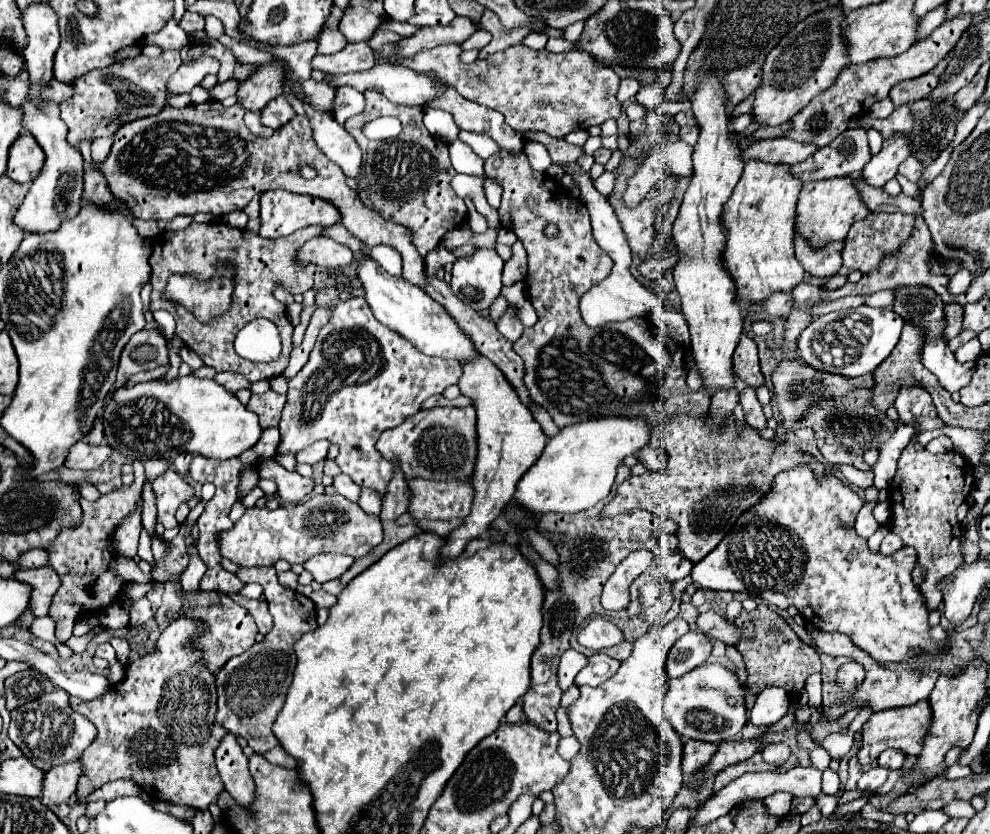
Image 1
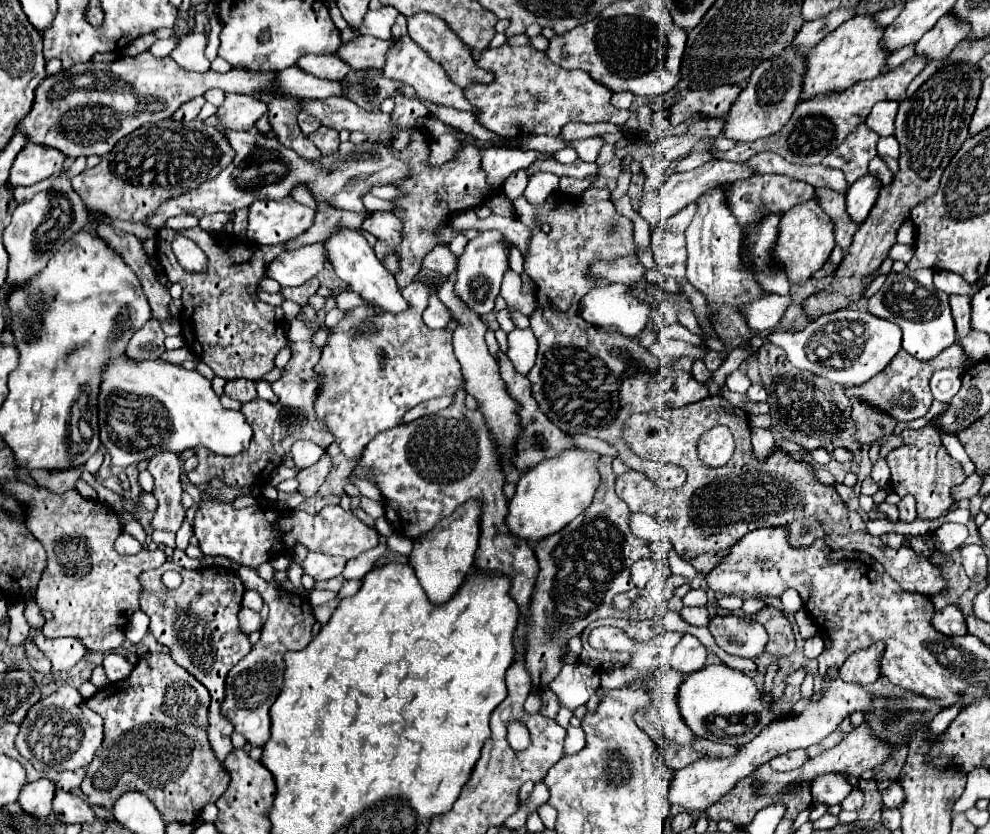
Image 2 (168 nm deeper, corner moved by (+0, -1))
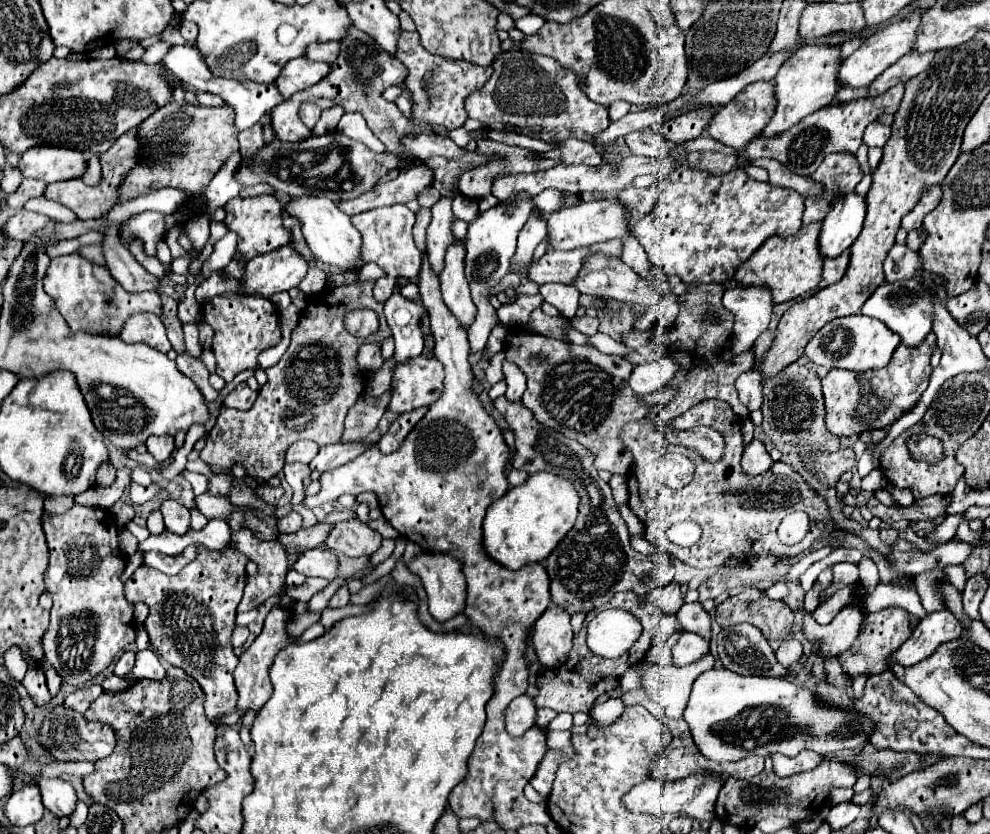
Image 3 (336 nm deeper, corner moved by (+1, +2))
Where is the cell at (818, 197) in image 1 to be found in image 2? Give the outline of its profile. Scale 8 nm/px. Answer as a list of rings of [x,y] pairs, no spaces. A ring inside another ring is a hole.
[[[815,196],[807,202],[799,202],[797,206],[793,206],[791,210],[787,210],[783,214],[783,222],[779,224],[779,246],[775,246],[775,258],[779,258],[779,262],[783,262],[783,268],[787,270],[791,284],[801,284],[815,270],[819,270],[827,262],[833,246],[835,246],[835,222],[825,214],[825,210],[819,206],[819,200]]]

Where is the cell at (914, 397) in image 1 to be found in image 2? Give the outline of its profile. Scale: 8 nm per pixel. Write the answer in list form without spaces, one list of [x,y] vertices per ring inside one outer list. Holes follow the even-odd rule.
[[[959,344],[943,350],[943,354],[939,354],[939,358],[933,358],[931,362],[919,362],[917,358],[911,358],[911,354],[901,350],[891,360],[891,364],[883,372],[879,372],[875,378],[871,378],[869,382],[865,382],[861,386],[847,388],[847,396],[849,398],[863,398],[865,402],[869,402],[869,404],[877,406],[879,410],[891,414],[899,422],[911,420],[911,418],[923,418],[929,412],[931,402],[933,402],[933,396],[931,396],[931,390],[929,390],[929,380],[931,380],[933,372],[942,368],[963,368],[967,364],[969,364],[969,356],[965,354],[965,350]]]

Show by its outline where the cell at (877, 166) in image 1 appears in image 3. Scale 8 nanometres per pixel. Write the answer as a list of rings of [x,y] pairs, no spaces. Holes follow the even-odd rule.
[[[850,193],[830,215],[826,215],[822,223],[822,231],[818,237],[818,249],[822,257],[838,257],[844,249],[848,249],[858,233],[862,231],[866,215],[864,197]]]

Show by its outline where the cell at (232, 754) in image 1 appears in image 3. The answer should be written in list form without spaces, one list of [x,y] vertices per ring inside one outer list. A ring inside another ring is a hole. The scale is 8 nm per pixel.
[[[196,545],[198,555],[176,577],[168,577],[152,567],[138,567],[124,583],[124,595],[130,603],[146,603],[150,607],[144,627],[150,635],[152,649],[170,665],[184,669],[198,681],[206,699],[204,709],[210,721],[236,709],[238,691],[234,687],[232,671],[238,657],[232,651],[230,635],[234,629],[236,607],[246,585],[248,557],[234,547],[210,551]]]

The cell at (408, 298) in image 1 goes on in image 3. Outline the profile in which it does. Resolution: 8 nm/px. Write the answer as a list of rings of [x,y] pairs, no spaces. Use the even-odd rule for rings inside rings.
[[[304,195],[298,199],[288,197],[288,201],[284,205],[286,205],[284,211],[300,221],[304,239],[306,239],[308,247],[312,249],[312,253],[316,255],[316,259],[320,259],[326,265],[334,265],[334,267],[348,269],[348,271],[356,271],[360,267],[358,249],[360,249],[362,237],[358,235],[358,229],[350,223],[350,217],[346,213],[342,213],[332,199]]]

